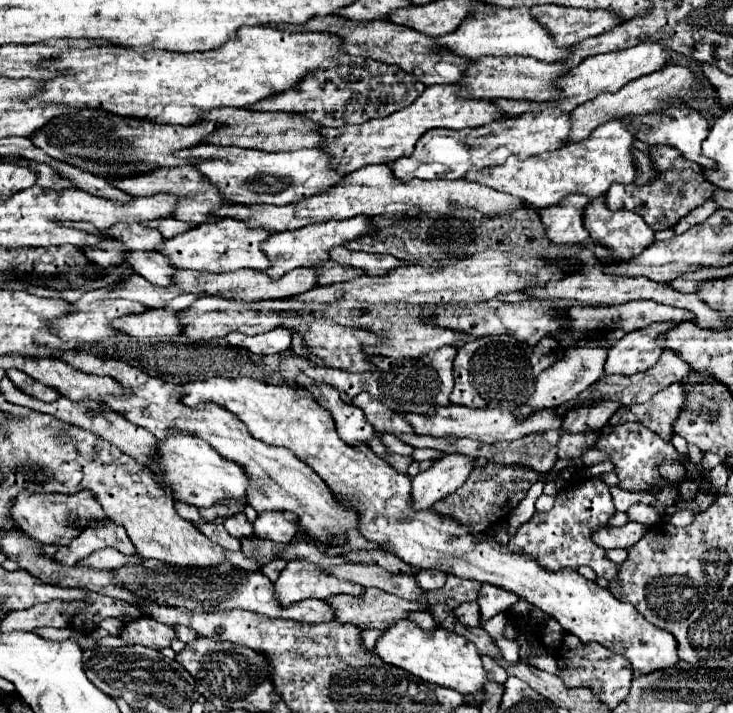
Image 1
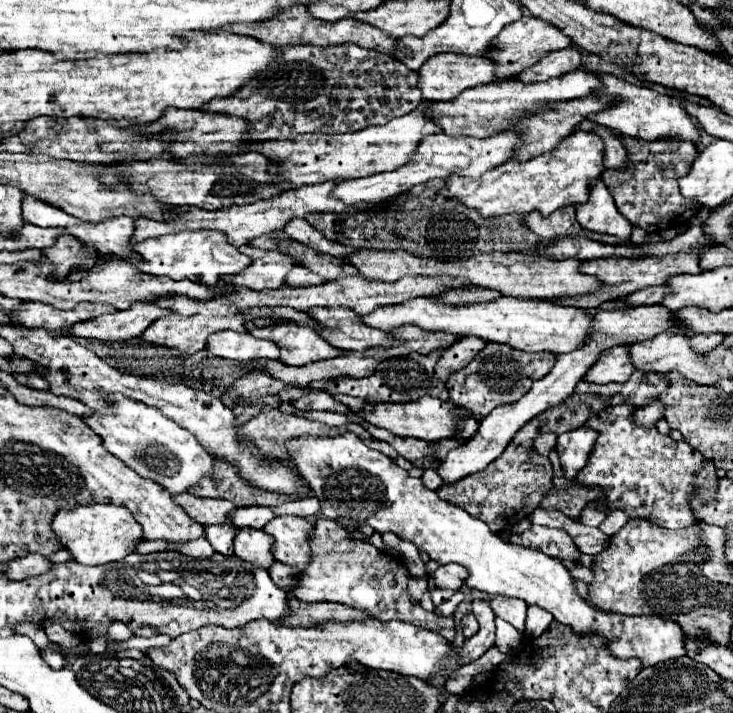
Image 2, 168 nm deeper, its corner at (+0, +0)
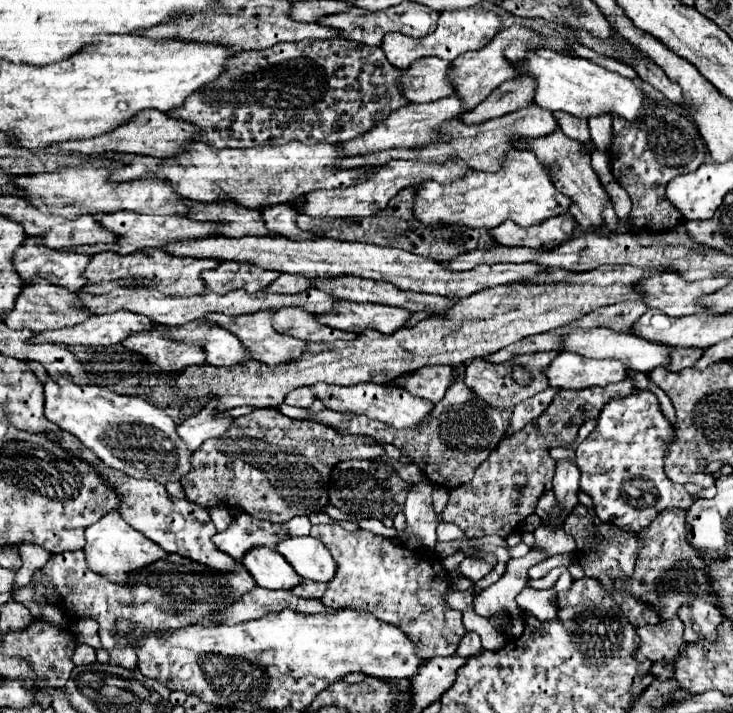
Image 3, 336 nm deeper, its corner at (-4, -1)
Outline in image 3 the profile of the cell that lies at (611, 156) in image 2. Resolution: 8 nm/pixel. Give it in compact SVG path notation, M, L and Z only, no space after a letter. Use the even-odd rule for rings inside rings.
M591 118L589 120L589 130L591 130L591 140L593 146L601 152L607 152L613 140L613 126L611 126L613 118Z

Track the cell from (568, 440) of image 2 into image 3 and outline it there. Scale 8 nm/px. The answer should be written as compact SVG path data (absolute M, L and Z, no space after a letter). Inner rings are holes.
M557 460L555 478L553 478L553 492L555 492L557 500L561 502L561 508L571 510L577 504L579 478L581 478L581 470L575 462Z

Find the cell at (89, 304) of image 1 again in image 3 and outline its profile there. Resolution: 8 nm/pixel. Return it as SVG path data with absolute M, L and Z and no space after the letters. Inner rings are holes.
M39 284L39 286L33 286L29 290L23 290L23 294L19 294L17 302L15 302L15 308L5 314L5 318L1 318L3 322L7 322L9 328L31 328L35 332L43 332L45 330L51 330L51 328L63 328L63 326L71 326L71 324L77 324L77 322L83 322L87 318L91 318L93 314L79 308L81 304L77 304L77 298L75 294L71 296L67 290L61 290L61 288L55 288L51 284Z

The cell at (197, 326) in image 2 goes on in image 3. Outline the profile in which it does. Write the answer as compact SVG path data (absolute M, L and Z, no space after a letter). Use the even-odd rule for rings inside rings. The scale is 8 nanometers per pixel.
M147 330L125 338L125 348L147 358L155 372L177 372L187 366L205 364L205 350L201 344L185 344L163 336L159 330Z

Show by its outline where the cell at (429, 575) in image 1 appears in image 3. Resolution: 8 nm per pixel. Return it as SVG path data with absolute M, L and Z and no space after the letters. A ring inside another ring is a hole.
M465 558L459 566L457 572L465 578L469 578L473 584L477 584L485 574L489 574L489 566L485 566L485 562L477 562L477 558Z

